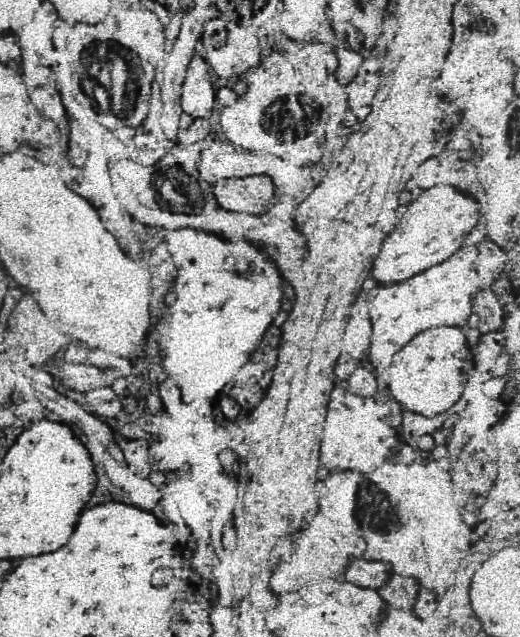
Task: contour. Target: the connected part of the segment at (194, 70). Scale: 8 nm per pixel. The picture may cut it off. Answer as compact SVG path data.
M194 56L182 86L182 108L190 118L208 120L214 108L214 86L210 80L210 66L202 56Z

